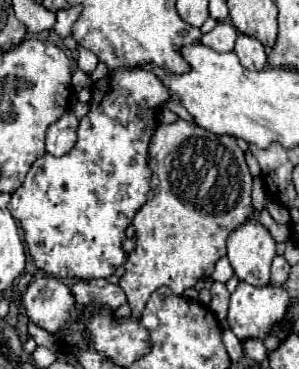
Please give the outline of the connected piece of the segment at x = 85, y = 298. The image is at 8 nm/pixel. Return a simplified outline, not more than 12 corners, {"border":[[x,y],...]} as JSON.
{"border":[[106,279],[78,281],[74,297],[90,309],[92,303],[116,311],[126,303],[118,285]]}

